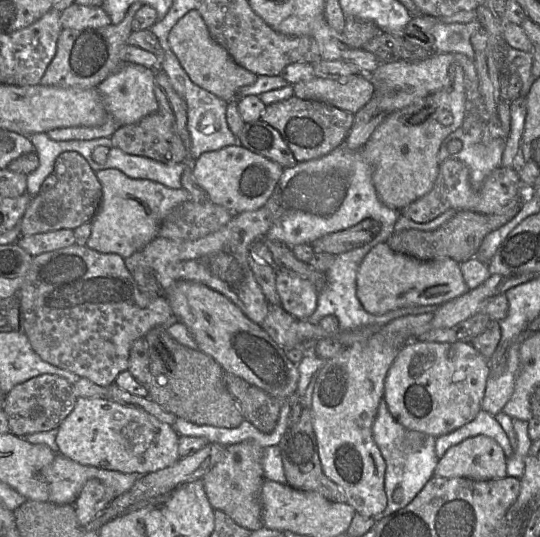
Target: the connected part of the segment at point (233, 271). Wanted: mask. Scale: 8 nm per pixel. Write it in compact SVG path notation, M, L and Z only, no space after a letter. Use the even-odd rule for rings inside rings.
M261 207L254 211L234 214L232 219L221 229L197 240L172 240L157 236L143 249L133 253L130 257L124 259L124 261L132 275L135 268L149 265L154 270L156 279L162 289L162 294L177 281L196 281L224 295L251 321L261 325L268 314L270 304L255 279L248 258L250 251L252 255L254 252L257 252L257 249L252 245L257 241L263 241L270 228L270 215L265 207Z

